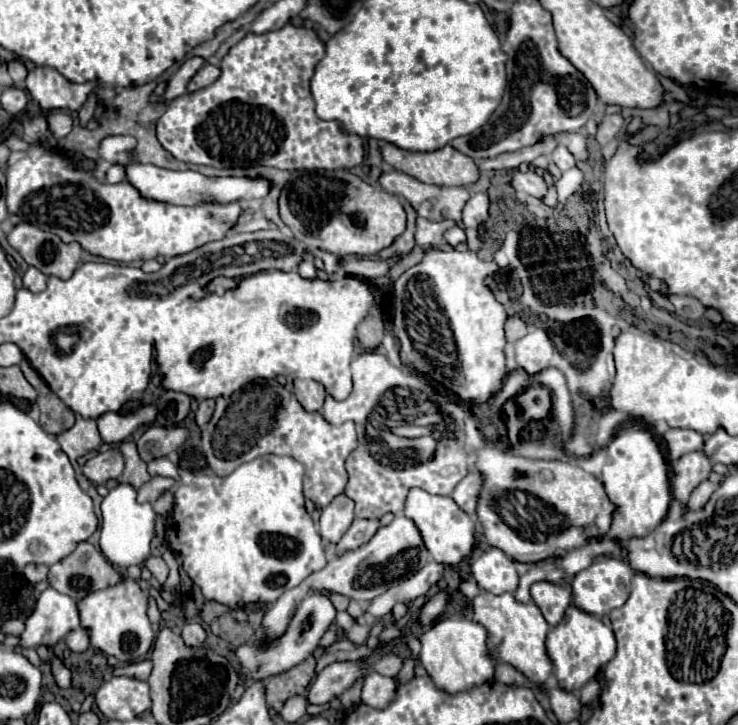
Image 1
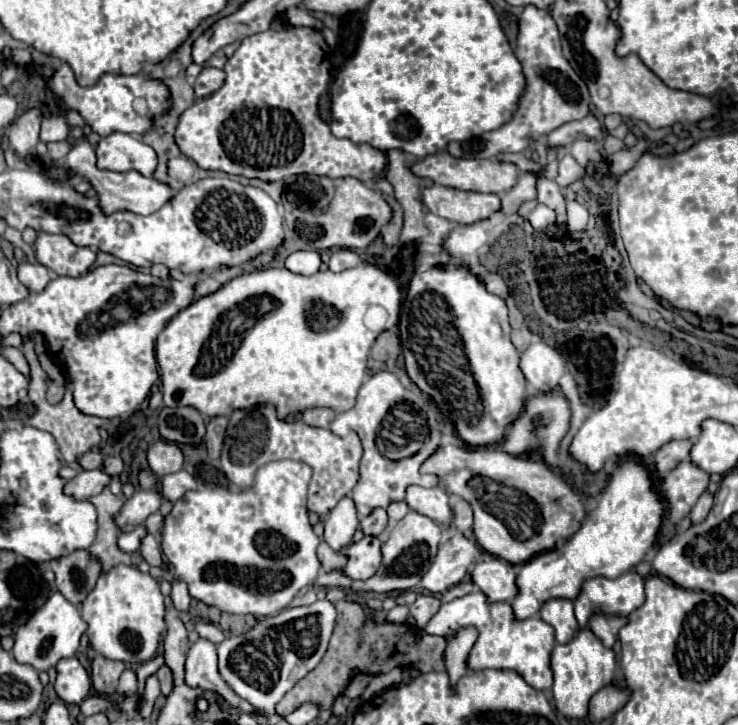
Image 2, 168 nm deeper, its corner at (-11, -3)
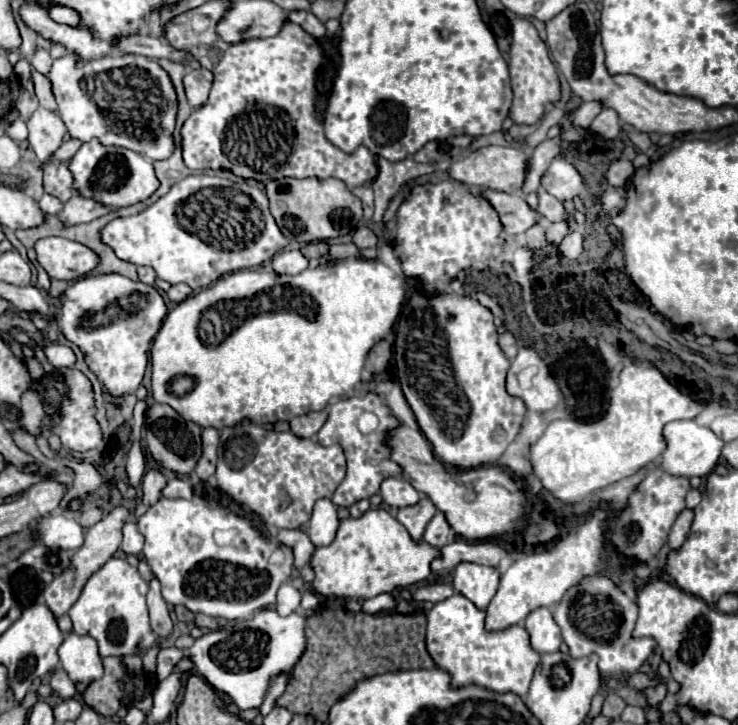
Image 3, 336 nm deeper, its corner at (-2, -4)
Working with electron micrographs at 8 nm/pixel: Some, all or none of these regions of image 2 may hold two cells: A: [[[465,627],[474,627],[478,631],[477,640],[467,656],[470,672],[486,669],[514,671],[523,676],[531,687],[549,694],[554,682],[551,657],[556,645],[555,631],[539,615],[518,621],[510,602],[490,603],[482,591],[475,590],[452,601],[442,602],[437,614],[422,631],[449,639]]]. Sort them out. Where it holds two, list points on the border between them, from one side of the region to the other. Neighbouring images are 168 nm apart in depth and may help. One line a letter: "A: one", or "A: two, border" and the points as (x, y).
A: one

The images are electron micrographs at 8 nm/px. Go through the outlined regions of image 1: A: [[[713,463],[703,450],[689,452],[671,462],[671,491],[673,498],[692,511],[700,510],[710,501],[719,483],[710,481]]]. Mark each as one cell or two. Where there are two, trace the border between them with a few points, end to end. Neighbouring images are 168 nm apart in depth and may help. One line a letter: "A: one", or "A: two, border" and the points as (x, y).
A: two, border (707, 479), (689, 495), (686, 504)

